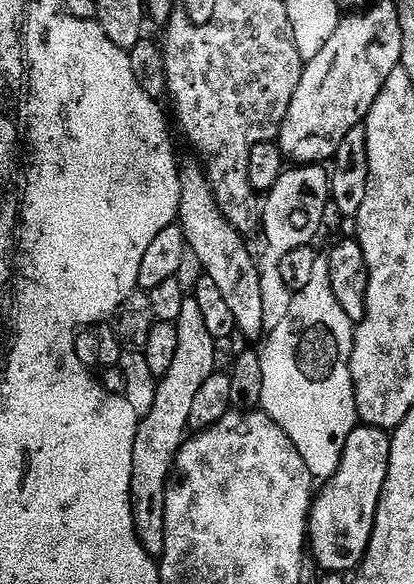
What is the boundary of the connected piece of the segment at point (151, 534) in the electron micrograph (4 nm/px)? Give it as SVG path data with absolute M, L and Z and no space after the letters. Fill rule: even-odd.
M187 298L183 302L183 314L179 314L176 325L179 350L175 350L175 362L171 362L171 370L160 377L155 406L151 406L146 416L140 417L133 447L133 521L139 542L154 558L160 558L165 549L165 486L169 483L173 463L177 461L177 451L187 436L191 405L195 402L195 394L199 394L199 386L203 386L203 382L207 382L209 375L218 367L219 344L207 331L196 298Z

